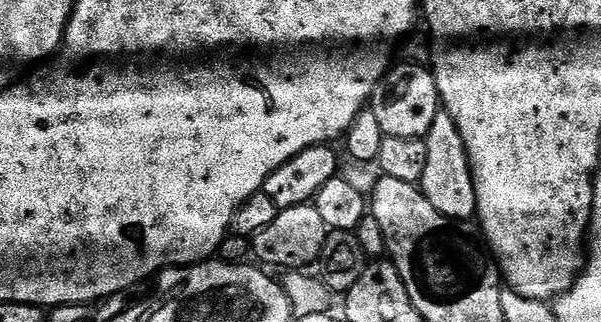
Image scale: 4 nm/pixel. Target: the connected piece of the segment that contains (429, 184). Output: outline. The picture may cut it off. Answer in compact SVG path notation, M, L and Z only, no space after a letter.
M444 110L433 117L433 125L429 125L429 133L426 135L427 156L425 157L425 173L421 177L418 186L424 197L441 213L450 219L471 221L477 215L477 193L471 176L471 162L465 149L465 141L461 141L461 133Z

